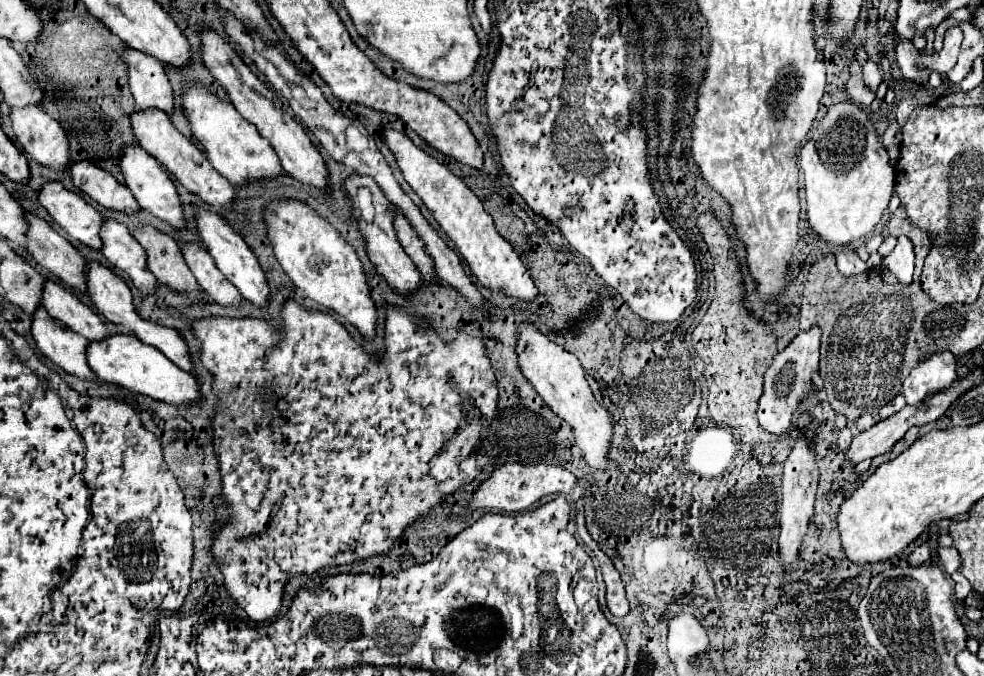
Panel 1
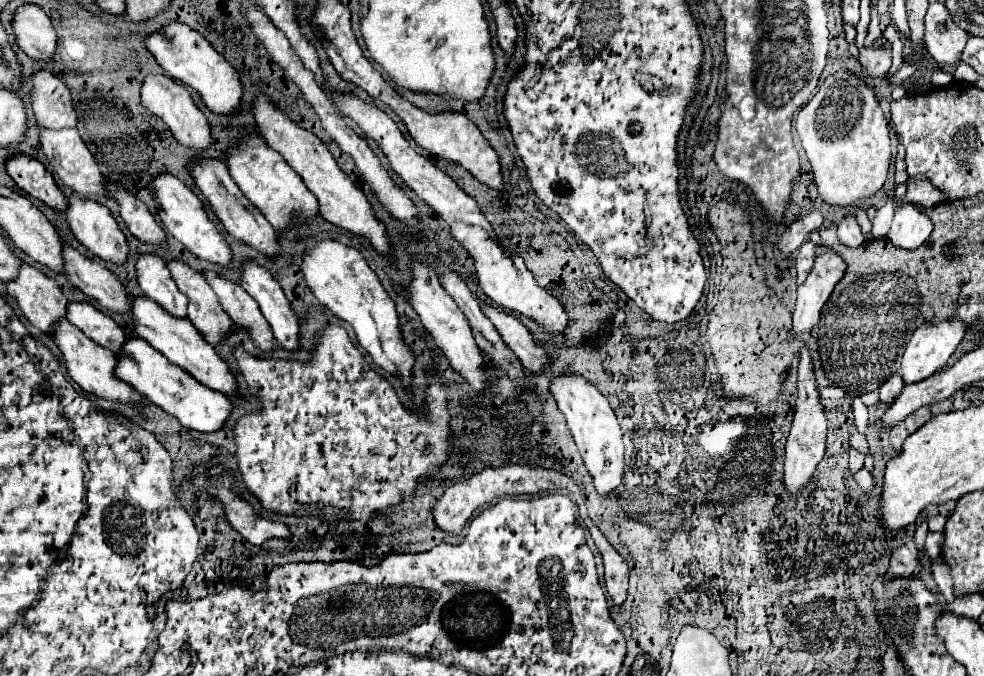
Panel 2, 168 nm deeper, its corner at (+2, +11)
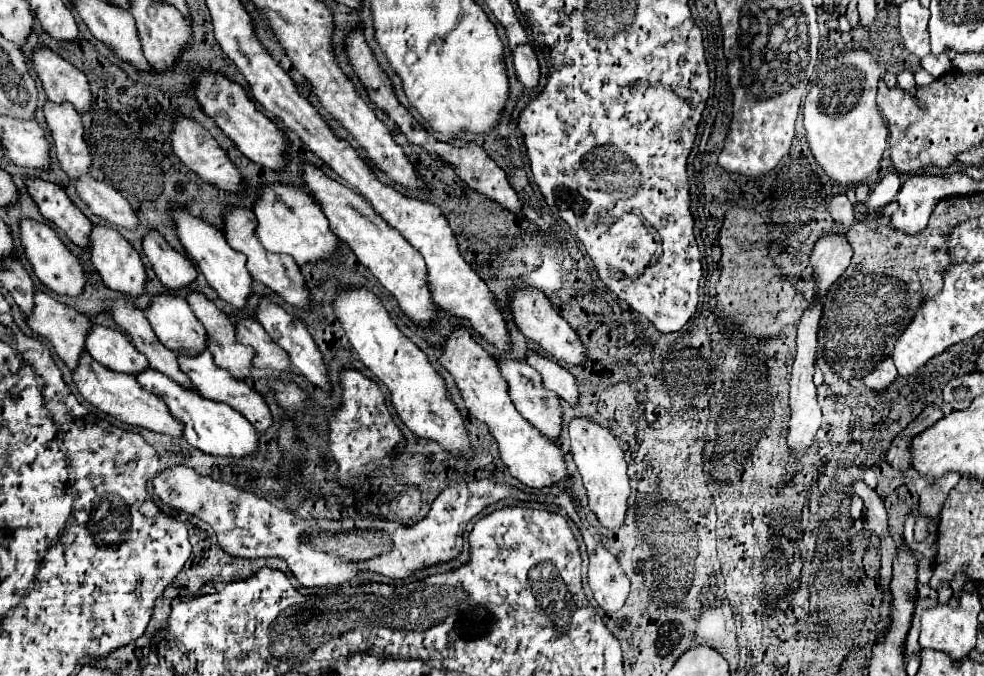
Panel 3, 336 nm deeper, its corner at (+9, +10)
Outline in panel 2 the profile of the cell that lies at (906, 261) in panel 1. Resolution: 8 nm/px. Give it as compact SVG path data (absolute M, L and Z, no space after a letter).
M903 204L895 216L889 230L889 240L899 248L919 248L933 232L933 222L917 206Z

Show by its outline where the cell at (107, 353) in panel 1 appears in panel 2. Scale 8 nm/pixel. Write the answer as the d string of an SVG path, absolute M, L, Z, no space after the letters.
M129 338L125 342L125 352L121 352L117 360L119 364L115 368L115 374L125 382L129 382L137 392L147 396L149 402L157 404L167 414L175 416L187 430L217 432L219 428L223 428L233 410L233 404L227 396L199 384L193 376L173 366L161 352L157 352L149 342L141 338Z

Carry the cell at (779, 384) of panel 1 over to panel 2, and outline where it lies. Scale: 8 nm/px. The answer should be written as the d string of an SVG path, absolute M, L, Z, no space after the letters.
M813 232L809 240L815 244L815 264L797 290L797 306L793 312L793 332L797 334L817 326L821 308L847 270L845 260L833 248L821 244L819 232Z

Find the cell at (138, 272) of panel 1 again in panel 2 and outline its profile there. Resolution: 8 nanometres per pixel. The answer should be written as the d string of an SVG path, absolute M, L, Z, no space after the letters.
M141 254L137 260L137 282L143 294L175 318L187 318L187 296L177 290L161 256Z

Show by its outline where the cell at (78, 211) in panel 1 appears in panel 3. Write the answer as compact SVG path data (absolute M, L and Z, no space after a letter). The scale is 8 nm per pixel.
M92 225L88 251L90 251L92 265L100 273L106 287L126 293L126 295L140 295L142 293L146 273L144 273L144 265L140 261L140 255L130 247L130 243L116 229L104 227L104 225Z

